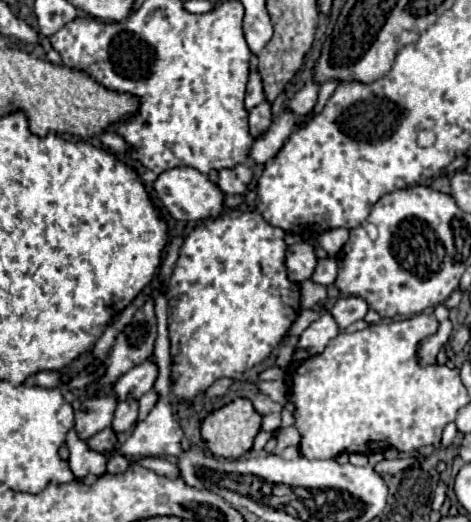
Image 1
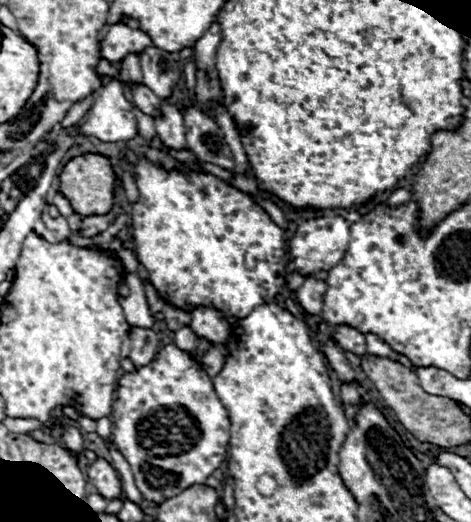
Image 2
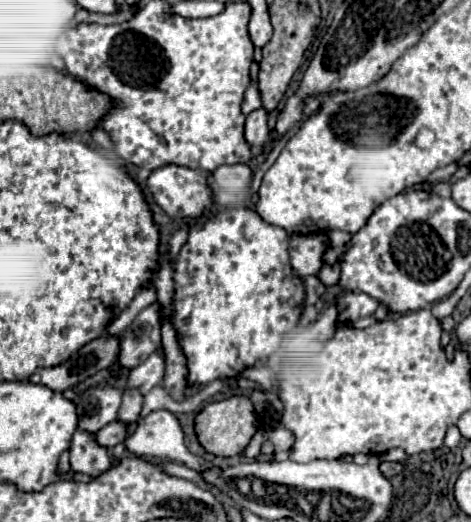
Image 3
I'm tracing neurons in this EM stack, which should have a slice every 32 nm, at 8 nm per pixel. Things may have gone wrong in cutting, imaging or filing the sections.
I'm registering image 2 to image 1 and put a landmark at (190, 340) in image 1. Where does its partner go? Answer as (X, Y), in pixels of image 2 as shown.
(183, 186)

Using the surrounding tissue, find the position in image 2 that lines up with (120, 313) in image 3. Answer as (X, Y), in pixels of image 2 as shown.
(238, 134)

